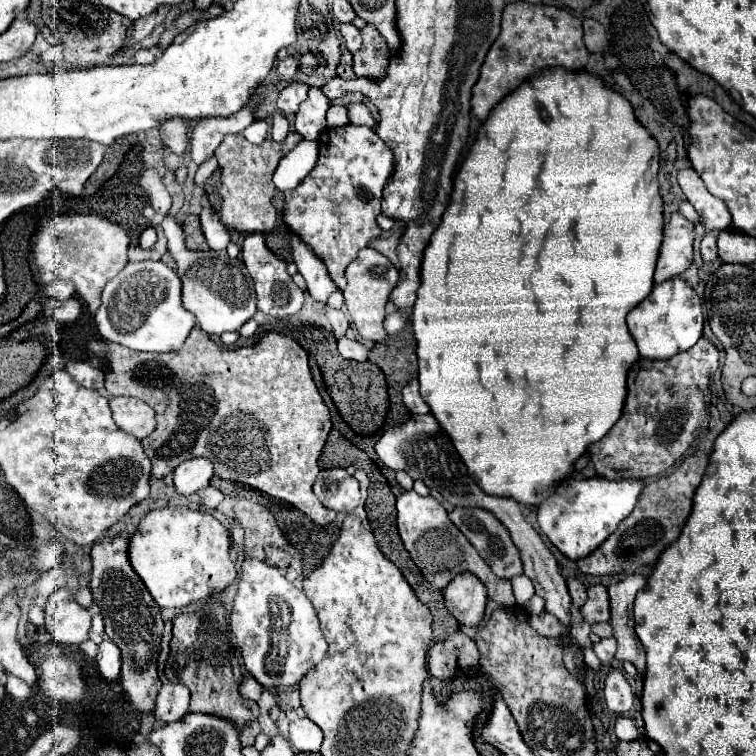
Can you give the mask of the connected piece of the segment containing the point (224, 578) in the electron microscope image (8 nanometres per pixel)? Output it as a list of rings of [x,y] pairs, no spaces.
[[[166,507],[150,511],[130,537],[128,557],[150,595],[160,607],[182,609],[212,593],[226,591],[236,569],[228,555],[230,533],[210,513],[190,507]]]

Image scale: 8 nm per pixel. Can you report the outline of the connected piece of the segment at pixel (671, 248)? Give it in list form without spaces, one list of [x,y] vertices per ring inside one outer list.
[[[672,213],[664,229],[664,243],[660,247],[660,257],[654,273],[656,283],[678,277],[692,265],[694,253],[692,243],[694,243],[694,225],[680,213]]]

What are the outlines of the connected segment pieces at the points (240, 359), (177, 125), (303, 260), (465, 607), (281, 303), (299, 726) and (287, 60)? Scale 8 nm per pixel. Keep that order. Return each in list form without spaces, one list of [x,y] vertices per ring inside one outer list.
[[[192,329],[182,349],[172,353],[140,353],[104,341],[92,341],[88,351],[94,353],[94,359],[90,359],[92,365],[100,367],[102,359],[108,363],[106,391],[110,395],[138,397],[156,411],[156,431],[142,439],[146,455],[152,459],[152,477],[164,477],[192,457],[208,457],[218,477],[250,485],[286,501],[306,513],[316,525],[334,523],[336,513],[326,509],[312,491],[320,471],[318,457],[332,429],[330,411],[312,381],[308,353],[292,337],[266,333],[252,347],[222,351],[202,329]]]
[[[170,119],[162,121],[162,125],[158,125],[158,131],[164,145],[182,157],[188,145],[188,125],[182,119]]]
[[[292,235],[292,257],[294,257],[294,263],[298,265],[298,273],[306,279],[310,297],[316,303],[326,303],[328,297],[338,287],[334,285],[334,281],[330,281],[326,265],[298,235]]]
[[[472,573],[458,575],[444,591],[446,609],[456,617],[460,625],[476,627],[486,611],[486,587]]]
[[[252,233],[244,239],[242,243],[242,261],[246,263],[246,269],[250,271],[256,287],[256,297],[258,297],[258,309],[266,315],[272,317],[288,317],[300,311],[304,303],[304,293],[298,289],[298,285],[292,281],[292,277],[286,271],[286,261],[278,259],[264,243],[262,233]]]
[[[298,718],[296,724],[289,727],[289,735],[298,737],[290,737],[290,743],[298,749],[298,751],[318,751],[322,745],[322,731],[320,727],[310,721],[308,718]]]
[[[286,55],[284,59],[278,61],[276,65],[276,75],[282,79],[282,81],[292,81],[294,75],[298,71],[298,59],[294,59],[292,55]]]

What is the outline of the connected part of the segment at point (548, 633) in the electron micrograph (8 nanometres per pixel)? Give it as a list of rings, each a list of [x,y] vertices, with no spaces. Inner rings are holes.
[[[540,613],[530,617],[530,627],[540,633],[542,637],[558,637],[564,629],[560,625],[560,621],[556,617],[552,617],[550,613]]]

